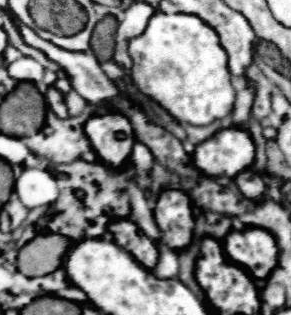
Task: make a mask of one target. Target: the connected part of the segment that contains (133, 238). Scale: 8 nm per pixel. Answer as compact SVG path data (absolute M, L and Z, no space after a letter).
M118 219L114 223L108 225L108 231L114 235L116 243L128 251L142 267L154 269L158 263L158 245L148 239L138 227L136 223L132 223L130 219Z

